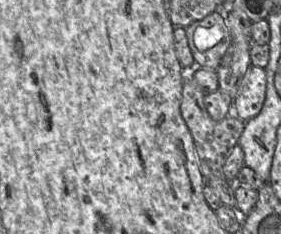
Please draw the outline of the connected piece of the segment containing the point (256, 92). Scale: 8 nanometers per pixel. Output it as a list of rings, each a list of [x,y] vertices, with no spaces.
[[[251,65],[243,78],[238,95],[232,102],[232,113],[243,121],[250,120],[261,111],[265,94],[265,70]]]

